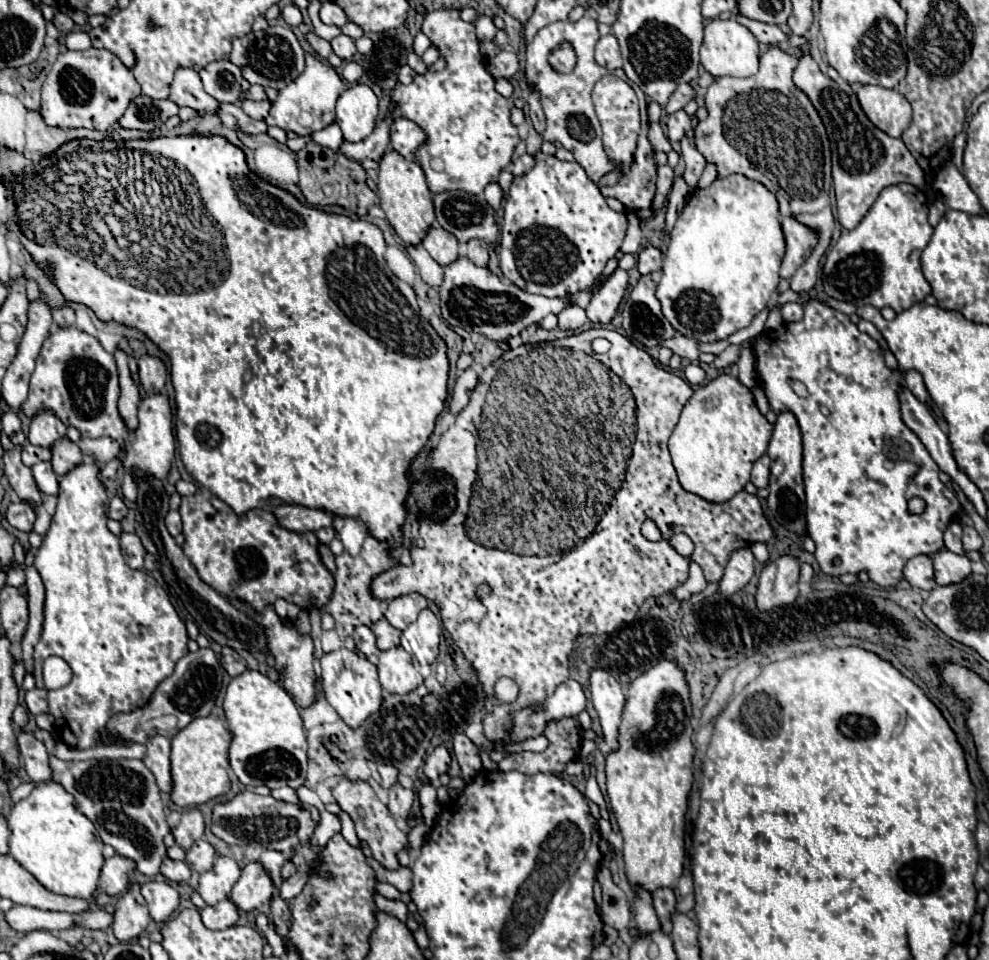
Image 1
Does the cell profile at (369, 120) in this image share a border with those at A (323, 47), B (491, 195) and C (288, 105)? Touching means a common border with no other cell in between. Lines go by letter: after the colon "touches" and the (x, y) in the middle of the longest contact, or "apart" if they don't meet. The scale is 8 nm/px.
A: apart
B: apart
C: touches (336, 102)

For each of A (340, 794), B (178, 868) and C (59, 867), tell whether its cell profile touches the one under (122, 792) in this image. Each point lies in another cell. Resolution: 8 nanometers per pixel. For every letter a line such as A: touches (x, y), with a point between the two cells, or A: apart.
A: apart
B: touches (160, 865)
C: touches (78, 809)

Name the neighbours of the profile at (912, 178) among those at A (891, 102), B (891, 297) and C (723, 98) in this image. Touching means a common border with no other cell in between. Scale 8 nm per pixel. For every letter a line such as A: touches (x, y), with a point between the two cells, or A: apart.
A: touches (870, 120)
B: touches (878, 196)
C: touches (820, 118)

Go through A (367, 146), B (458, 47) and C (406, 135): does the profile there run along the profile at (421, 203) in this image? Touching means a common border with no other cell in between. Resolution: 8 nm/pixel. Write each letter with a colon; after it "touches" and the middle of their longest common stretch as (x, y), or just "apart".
A: touches (380, 160)
B: touches (424, 175)
C: touches (402, 155)

